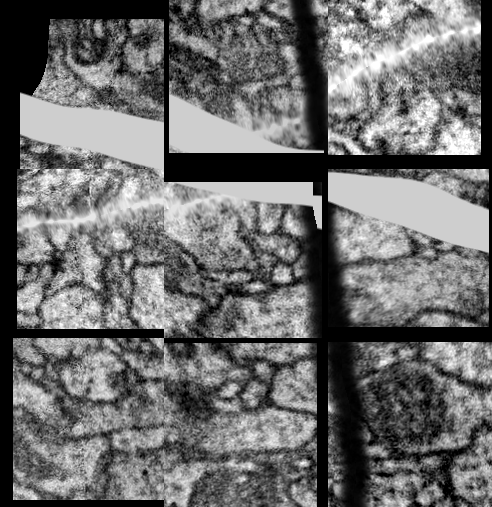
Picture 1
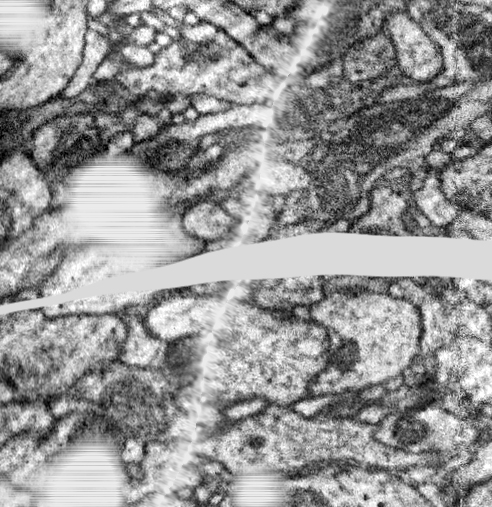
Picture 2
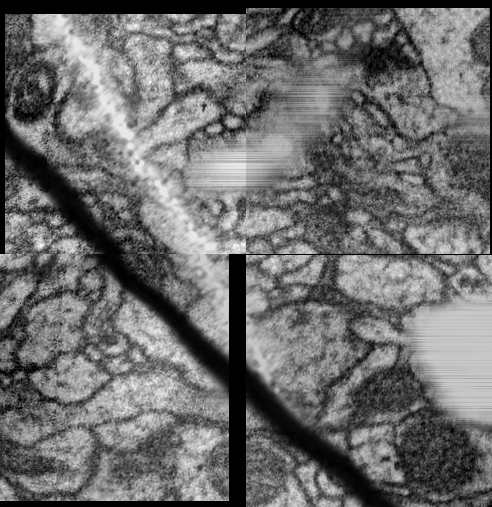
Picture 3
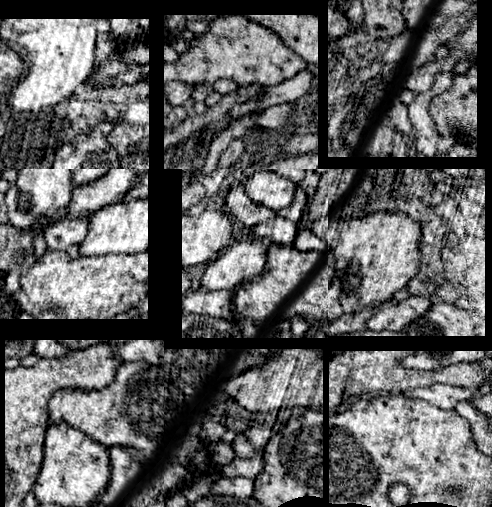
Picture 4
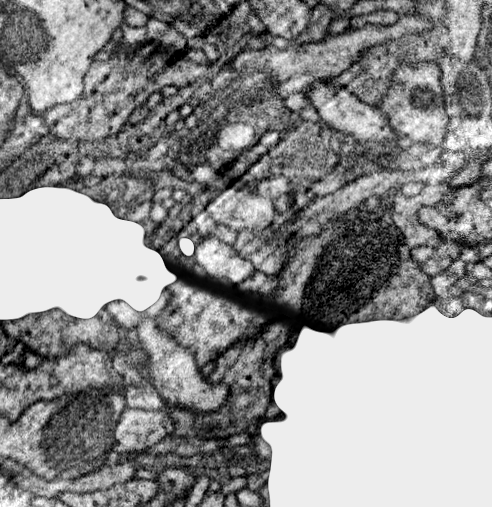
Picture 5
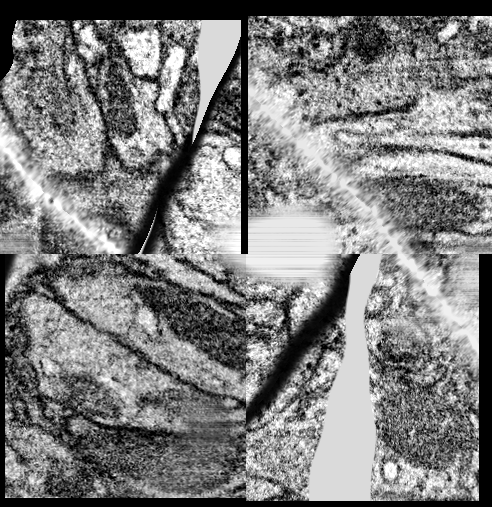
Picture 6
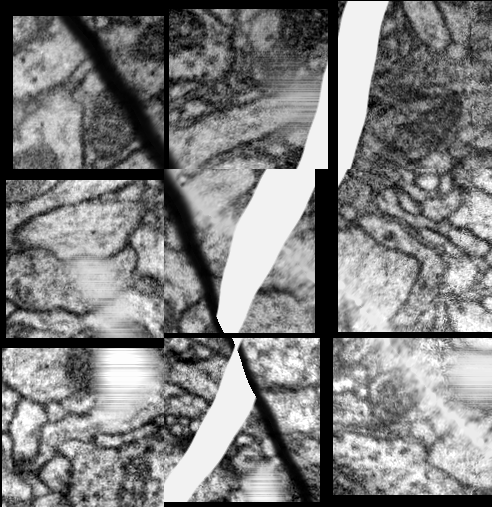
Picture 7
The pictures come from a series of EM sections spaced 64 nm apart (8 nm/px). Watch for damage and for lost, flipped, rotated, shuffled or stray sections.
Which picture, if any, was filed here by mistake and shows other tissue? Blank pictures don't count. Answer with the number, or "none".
6

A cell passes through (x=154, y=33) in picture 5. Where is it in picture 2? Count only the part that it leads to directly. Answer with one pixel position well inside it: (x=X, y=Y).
(x=135, y=2)

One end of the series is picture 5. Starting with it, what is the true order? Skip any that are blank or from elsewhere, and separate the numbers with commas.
5, 3, 1, 4, 2, 7

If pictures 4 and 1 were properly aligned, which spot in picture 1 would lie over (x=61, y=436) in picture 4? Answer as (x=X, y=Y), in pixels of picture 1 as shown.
(x=491, y=434)

